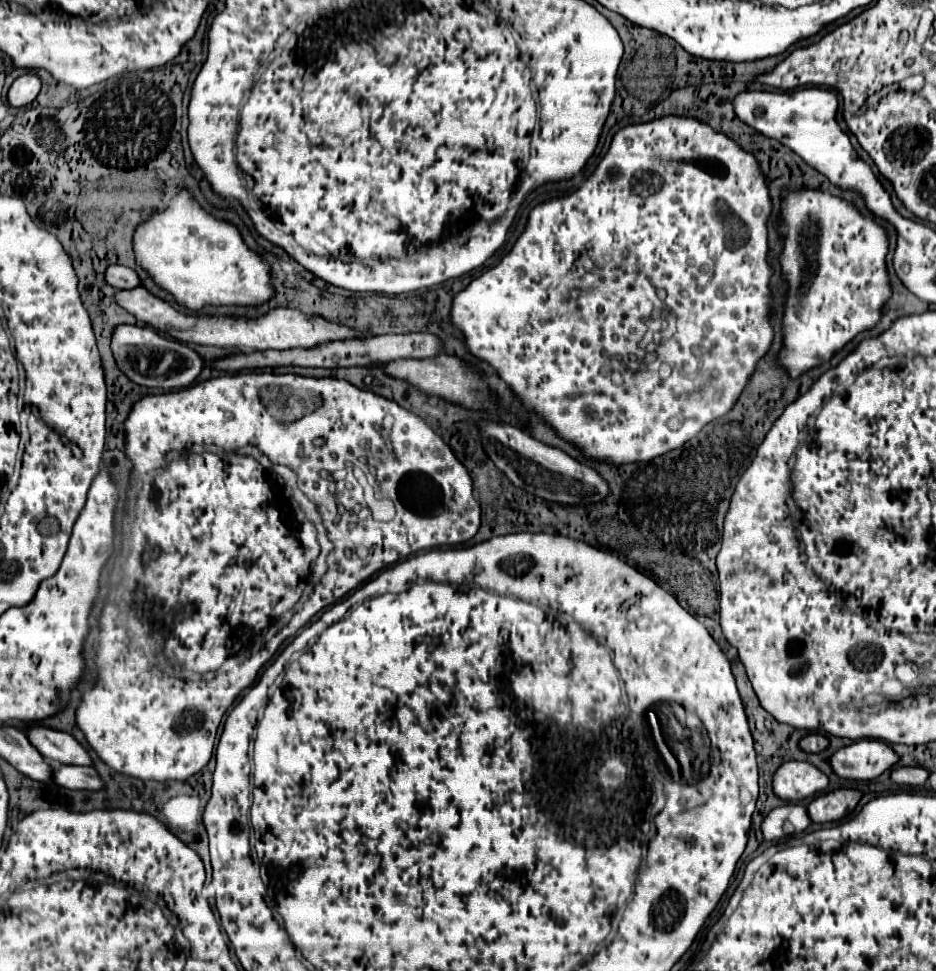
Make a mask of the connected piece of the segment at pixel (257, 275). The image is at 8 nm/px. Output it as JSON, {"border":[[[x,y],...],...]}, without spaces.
{"border":[[[181,187],[163,211],[151,213],[137,225],[133,235],[133,257],[157,287],[171,293],[173,299],[191,313],[197,313],[203,307],[261,307],[275,297],[275,287],[271,285],[271,265],[245,245],[243,235],[233,223],[207,213],[191,197],[187,187]]]}

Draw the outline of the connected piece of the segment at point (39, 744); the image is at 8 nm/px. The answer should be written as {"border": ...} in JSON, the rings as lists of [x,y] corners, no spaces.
{"border":[[[35,725],[25,729],[25,735],[33,747],[45,757],[51,759],[51,763],[63,763],[63,765],[91,765],[91,759],[87,751],[69,735],[63,731],[55,731],[51,727]]]}

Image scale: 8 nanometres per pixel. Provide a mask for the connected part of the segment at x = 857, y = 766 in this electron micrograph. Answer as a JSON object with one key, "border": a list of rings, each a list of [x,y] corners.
{"border":[[[861,739],[847,747],[841,747],[831,757],[831,769],[843,779],[875,779],[891,765],[897,763],[897,755],[889,745],[875,739]]]}

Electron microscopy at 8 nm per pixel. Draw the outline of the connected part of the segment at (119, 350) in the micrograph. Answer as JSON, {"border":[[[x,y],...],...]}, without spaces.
{"border":[[[119,325],[111,337],[111,351],[123,375],[133,383],[157,389],[179,389],[191,385],[203,369],[203,359],[187,345],[157,335],[151,327]]]}

